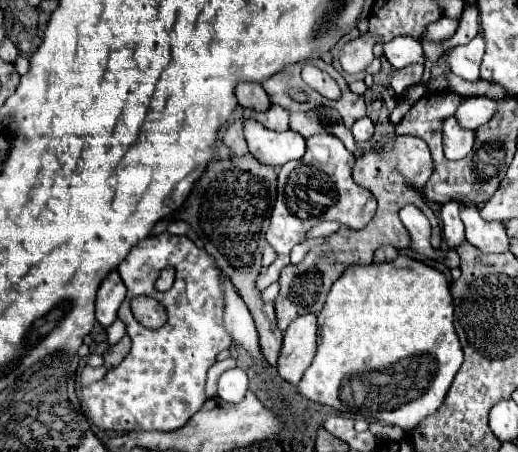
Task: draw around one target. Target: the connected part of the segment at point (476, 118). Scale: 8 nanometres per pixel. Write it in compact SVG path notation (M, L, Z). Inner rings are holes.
M471 97L471 99L465 99L459 105L455 117L459 119L461 127L465 127L465 129L477 129L485 121L489 121L495 111L497 111L497 105L495 105L493 99L487 99L487 97Z

